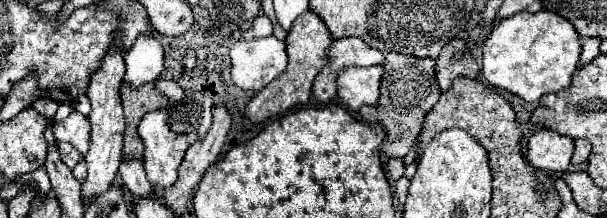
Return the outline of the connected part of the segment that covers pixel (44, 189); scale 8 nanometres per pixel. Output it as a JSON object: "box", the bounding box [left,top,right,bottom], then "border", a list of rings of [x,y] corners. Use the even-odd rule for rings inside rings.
{"box":[16,165,51,194],"border":[[[43,165],[39,169],[22,175],[16,180],[17,184],[26,184],[29,182],[35,182],[38,185],[37,194],[47,194],[51,190],[49,177]]]}

